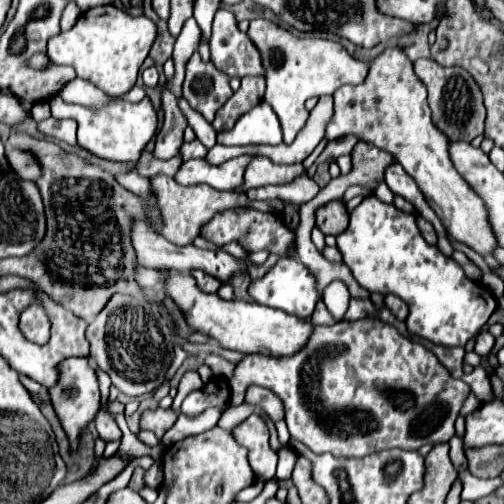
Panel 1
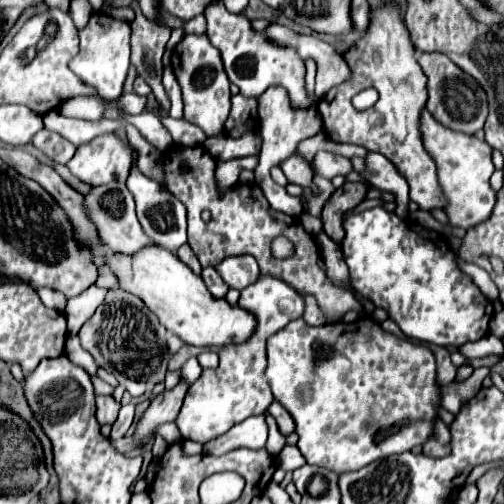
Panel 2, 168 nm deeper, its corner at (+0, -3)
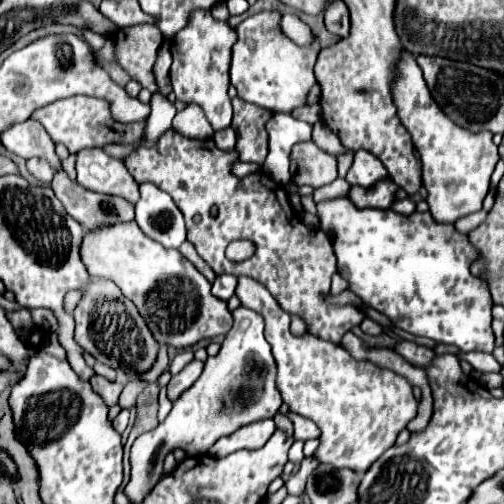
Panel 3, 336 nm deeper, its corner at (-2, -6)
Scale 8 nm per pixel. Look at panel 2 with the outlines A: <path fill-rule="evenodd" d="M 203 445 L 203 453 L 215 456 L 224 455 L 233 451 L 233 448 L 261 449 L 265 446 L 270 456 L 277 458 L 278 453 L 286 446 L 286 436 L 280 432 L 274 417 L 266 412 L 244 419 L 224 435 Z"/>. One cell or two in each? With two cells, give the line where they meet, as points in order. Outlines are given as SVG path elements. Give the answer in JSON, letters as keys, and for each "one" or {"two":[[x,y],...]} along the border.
{"A":{"two":[[265,414],[265,423],[268,427],[265,445]]}}

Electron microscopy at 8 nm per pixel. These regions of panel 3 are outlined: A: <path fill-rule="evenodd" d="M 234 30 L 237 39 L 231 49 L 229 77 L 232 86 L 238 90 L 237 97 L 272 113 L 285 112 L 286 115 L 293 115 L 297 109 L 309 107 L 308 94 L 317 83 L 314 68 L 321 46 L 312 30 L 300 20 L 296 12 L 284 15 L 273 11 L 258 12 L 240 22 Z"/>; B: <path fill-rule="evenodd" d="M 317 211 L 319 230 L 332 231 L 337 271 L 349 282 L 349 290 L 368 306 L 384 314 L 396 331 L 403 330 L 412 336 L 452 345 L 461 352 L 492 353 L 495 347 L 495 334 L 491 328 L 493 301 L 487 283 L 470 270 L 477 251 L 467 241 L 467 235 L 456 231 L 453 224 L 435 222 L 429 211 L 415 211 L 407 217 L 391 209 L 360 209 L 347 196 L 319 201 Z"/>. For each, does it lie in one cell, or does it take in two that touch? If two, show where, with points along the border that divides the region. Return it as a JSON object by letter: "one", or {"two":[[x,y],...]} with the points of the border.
{"A":{"two":[[281,15],[278,23],[279,29],[298,45],[311,46],[316,38]]},"B":"one"}

